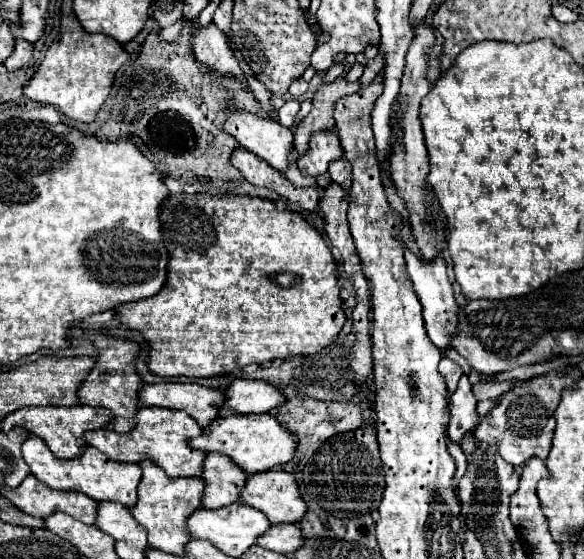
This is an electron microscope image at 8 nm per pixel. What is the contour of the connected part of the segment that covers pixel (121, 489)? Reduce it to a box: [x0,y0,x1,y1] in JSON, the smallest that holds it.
[22,435,142,507]

